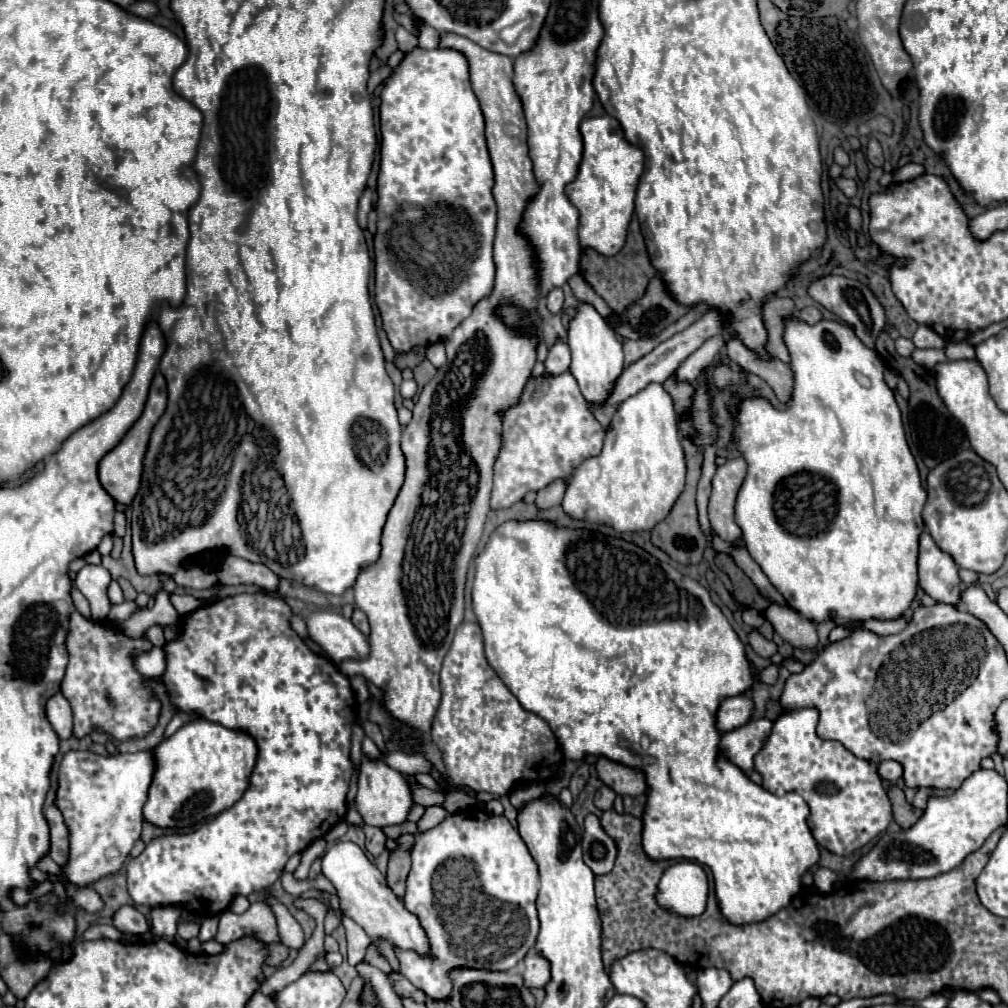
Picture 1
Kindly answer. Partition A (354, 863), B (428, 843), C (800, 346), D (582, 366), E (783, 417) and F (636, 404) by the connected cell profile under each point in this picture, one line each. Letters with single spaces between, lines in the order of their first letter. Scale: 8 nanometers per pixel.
A
B
C E
D
F

